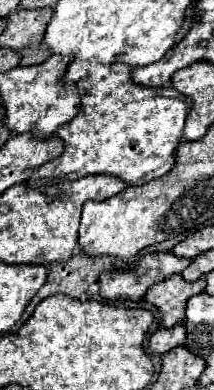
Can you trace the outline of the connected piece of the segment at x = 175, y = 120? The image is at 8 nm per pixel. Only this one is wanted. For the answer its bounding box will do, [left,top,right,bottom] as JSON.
[25,62,191,188]

